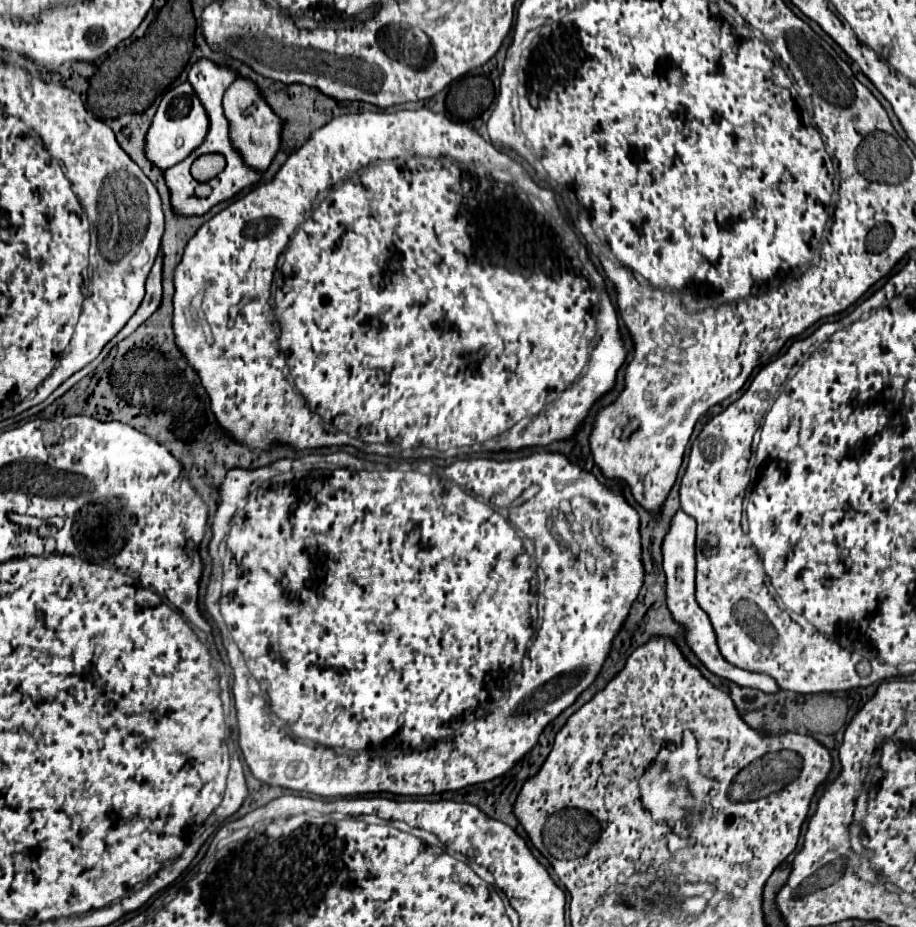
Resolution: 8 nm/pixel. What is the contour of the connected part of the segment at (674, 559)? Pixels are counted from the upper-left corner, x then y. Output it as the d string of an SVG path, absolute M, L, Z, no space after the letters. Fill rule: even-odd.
M678 510L662 542L664 564L694 564L694 536L696 520Z

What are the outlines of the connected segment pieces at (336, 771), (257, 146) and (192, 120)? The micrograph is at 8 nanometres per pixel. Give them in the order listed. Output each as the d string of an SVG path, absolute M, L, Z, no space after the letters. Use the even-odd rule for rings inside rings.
M338 450L338 451L336 451L336 452L333 452L333 453L331 453L331 454L328 454L328 455L323 455L323 456L322 456L322 458L324 458L324 459L327 459L327 461L330 461L330 463L331 463L331 464L333 464L333 465L334 465L334 466L336 466L336 465L338 465L338 466L339 466L339 467L344 467L344 468L336 468L336 470L324 470L324 468L310 468L310 466L304 466L304 468L300 468L300 466L296 466L296 458L284 458L284 460L278 460L278 462L274 462L274 464L268 464L268 468L256 468L256 472L244 472L244 470L242 470L242 468L232 468L232 472L228 472L228 476L226 476L226 478L224 478L224 482L222 482L222 484L224 484L224 490L220 490L220 504L218 504L218 510L216 510L216 514L214 514L214 522L212 522L212 542L210 542L210 546L208 546L208 548L210 548L210 554L212 554L212 566L214 566L214 568L218 568L218 566L220 566L220 558L222 558L222 554L224 554L224 538L226 538L226 534L228 534L228 538L226 538L226 556L224 556L224 560L222 560L222 596L220 596L220 614L222 614L222 618L224 618L224 622L226 622L226 626L228 626L228 632L230 632L230 636L232 636L232 640L234 640L234 642L236 642L236 644L238 644L238 646L236 646L236 644L234 644L234 642L226 642L226 636L222 636L222 642L224 642L224 648L226 648L226 654L228 654L228 660L230 660L230 666L232 666L232 674L234 674L234 684L232 684L232 694L234 694L234 700L236 700L236 718L238 718L238 746L240 746L240 750L242 750L242 754L244 754L244 760L246 760L246 764L248 764L248 768L250 768L250 772L252 772L252 776L254 776L254 778L256 778L256 780L260 780L260 782L266 782L266 784L270 784L270 786L280 786L280 788L290 788L290 790L298 790L298 792L308 792L308 794L316 794L316 796L322 796L322 798L346 798L346 796L360 796L360 794L378 794L378 792L390 792L390 794L402 794L402 796L428 796L428 794L440 794L440 792L446 792L446 790L460 790L460 788L466 788L466 786L472 786L472 784L478 784L478 782L488 782L488 780L492 780L492 778L498 778L498 776L502 776L502 774L506 774L506 772L510 772L510 770L512 770L512 768L514 768L514 766L516 766L516 762L520 762L520 760L522 760L522 758L524 758L524 756L526 756L526 754L528 754L528 752L530 752L530 750L532 750L532 748L534 748L534 746L536 746L536 744L538 744L538 738L540 738L540 734L542 734L542 732L544 732L544 728L546 728L546 726L548 726L548 724L550 724L550 722L552 722L552 720L554 720L554 718L556 718L556 716L558 716L558 714L562 714L562 712L564 712L564 710L566 710L566 708L568 708L568 706L572 706L572 704L574 704L574 702L576 702L576 698L578 698L578 696L580 696L580 694L582 694L582 692L584 692L584 690L586 690L586 688L588 688L588 686L590 686L590 684L592 684L592 682L594 682L594 680L596 680L596 676L598 676L598 674L600 674L600 670L602 670L602 666L604 666L604 662L606 662L606 658L608 658L608 656L610 656L610 650L612 650L612 642L614 642L614 638L616 638L616 636L618 636L618 632L620 632L620 628L622 628L622 624L624 624L624 622L626 622L626 618L628 618L628 614L630 614L630 608L632 608L632 604L634 604L634 600L636 600L636 598L638 598L638 594L640 594L640 588L642 588L642 584L644 584L644 564L642 564L642 540L640 540L640 516L638 516L638 512L636 512L636 510L634 510L634 508L632 508L632 506L630 506L630 504L628 504L628 502L626 502L626 498L624 498L624 492L622 492L622 486L620 486L620 484L614 484L614 486L606 486L606 484L602 484L602 482L600 482L600 480L598 480L598 478L596 478L596 476L594 476L594 474L592 474L592 472L588 472L588 470L584 470L584 468L580 468L580 466L578 466L578 464L574 464L574 462L570 462L570 460L568 460L568 458L566 458L566 456L564 456L564 454L560 454L560 452L532 452L532 454L530 454L530 456L520 456L520 458L512 458L512 460L492 460L492 458L470 458L470 460L460 460L460 462L458 462L458 464L460 464L460 472L462 472L462 486L464 486L464 488L470 488L470 490L472 490L472 492L476 492L476 494L490 494L490 496L488 496L488 498L490 498L490 502L492 502L492 504L496 504L496 506L498 506L498 508L506 508L506 510L508 510L508 518L510 518L510 522L512 522L512 524L514 524L514 526L516 526L516 528L520 528L520 530L522 530L522 532L524 532L524 534L526 534L526 536L530 536L530 538L536 538L536 562L538 562L538 566L542 566L542 570L544 570L544 574L546 574L546 586L544 586L544 592L542 592L542 596L540 596L540 602L538 602L538 614L540 614L540 616L538 616L538 630L534 630L534 626L532 626L532 614L530 614L530 608L532 608L532 606L534 606L534 604L536 604L536 594L534 594L534 592L532 592L532 586L530 586L530 582L532 582L532 580L534 580L534 578L536 578L536 564L534 564L534 562L532 562L532 558L530 558L530 556L532 556L532 557L534 557L534 556L535 556L535 547L534 547L534 542L533 542L533 541L531 541L531 540L529 540L529 539L528 539L528 538L524 538L524 541L523 541L523 546L522 546L522 540L520 540L520 536L518 536L518 534L516 534L516 530L514 530L514 526L512 526L512 524L510 524L510 522L508 522L508 518L504 518L504 516L502 516L502 514L498 514L498 512L496 512L496 510L494 510L494 508L492 508L492 506L488 506L488 504L486 504L486 502L482 502L482 500L480 500L480 498L478 498L478 496L474 496L474 494L472 494L472 492L466 492L466 490L464 490L464 488L460 488L460 486L458 486L458 484L452 484L452 482L450 482L450 480L446 480L446 478L440 478L440 476L438 476L438 474L436 474L436 472L432 472L432 474L422 474L422 472L418 472L418 470L410 470L410 472L408 472L408 476L406 476L406 474L404 474L404 472L402 472L402 470L361 470L361 468L362 468L362 467L363 467L363 463L362 463L362 461L361 461L361 459L359 459L359 458L357 458L357 457L355 457L355 456L353 456L353 455L351 455L351 454L348 454L348 453L346 453L346 452L345 452L345 451L343 451L343 450ZM530 640L532 640L532 644L530 644L530 656L528 656L528 658L526 658L526 666L524 666L524 672L522 672L522 676L520 676L520 680L516 680L516 682L514 682L514 684L512 684L512 686L510 686L510 692L504 692L504 694L502 694L502 698L500 698L500 700L498 700L498 702L494 702L494 704L492 704L492 702L490 702L490 698L492 698L492 696L494 696L494 692L496 692L496 688L500 688L500 680L502 680L502 678L506 678L506 676L508 676L508 674L510 674L510 672L516 672L516 670L518 670L518 668L522 668L522 660L524 660L524 656L526 656L526 648L528 648L528 642L530 642Z
M238 76L224 94L224 114L230 122L230 138L234 148L244 156L248 164L252 164L258 170L264 170L274 160L276 152L280 150L280 132L284 130L284 120L268 108L268 102L264 102L264 96L260 96L260 88L256 88L254 80L244 80Z
M186 80L178 86L168 88L168 92L164 92L158 112L152 120L152 126L146 136L146 156L158 168L168 170L174 164L188 158L192 154L192 150L204 142L206 134L208 134L208 112L204 112L200 98L196 96L192 84Z

